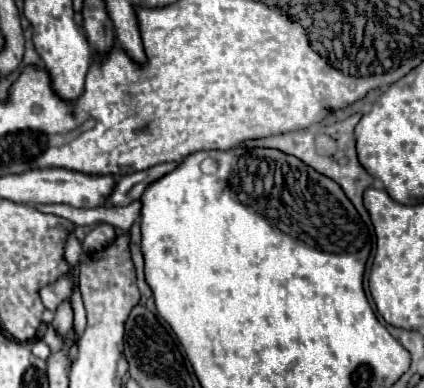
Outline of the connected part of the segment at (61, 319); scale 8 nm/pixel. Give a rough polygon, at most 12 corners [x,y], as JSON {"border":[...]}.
{"border":[[60,304],[52,320],[56,334],[66,340],[72,330],[72,306]]}

